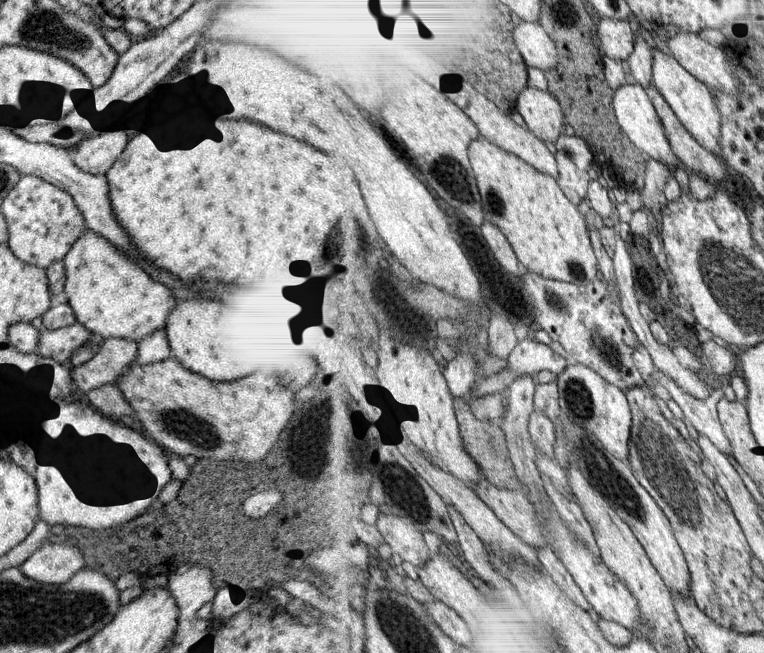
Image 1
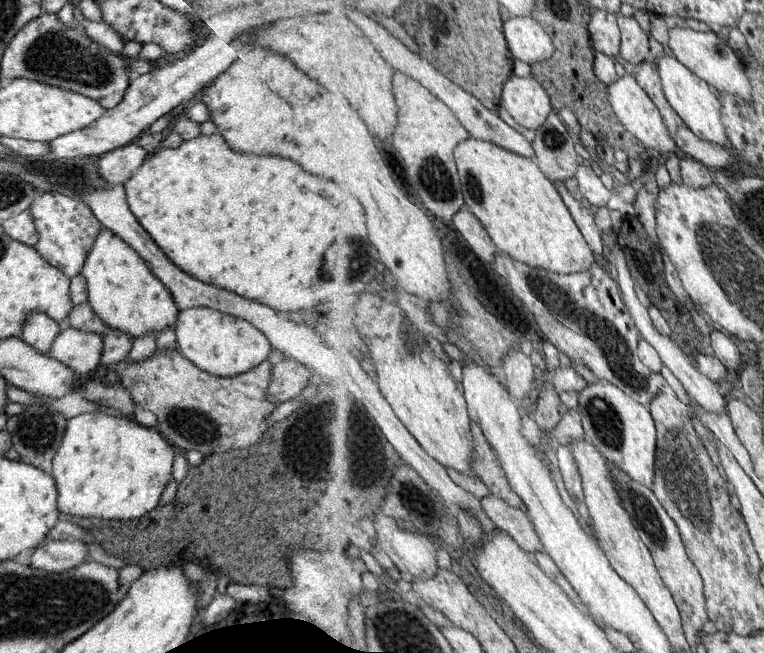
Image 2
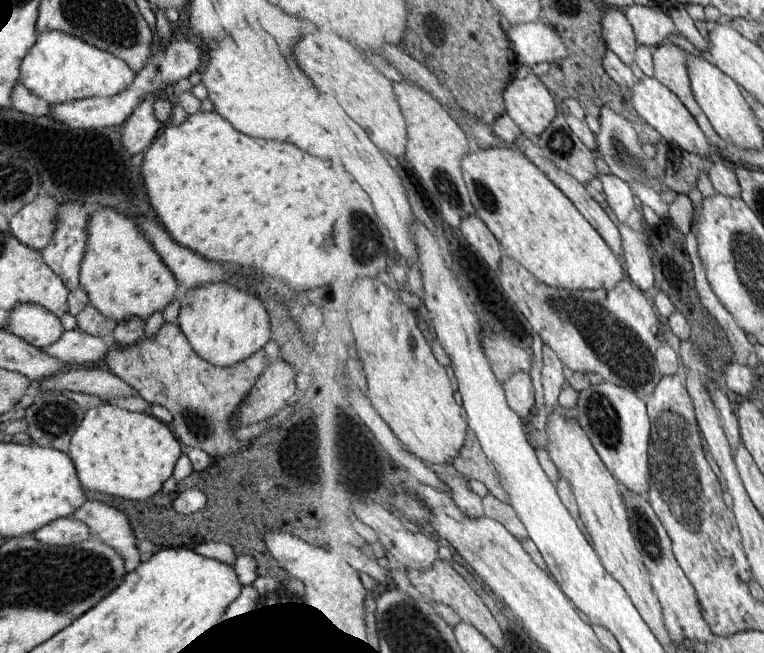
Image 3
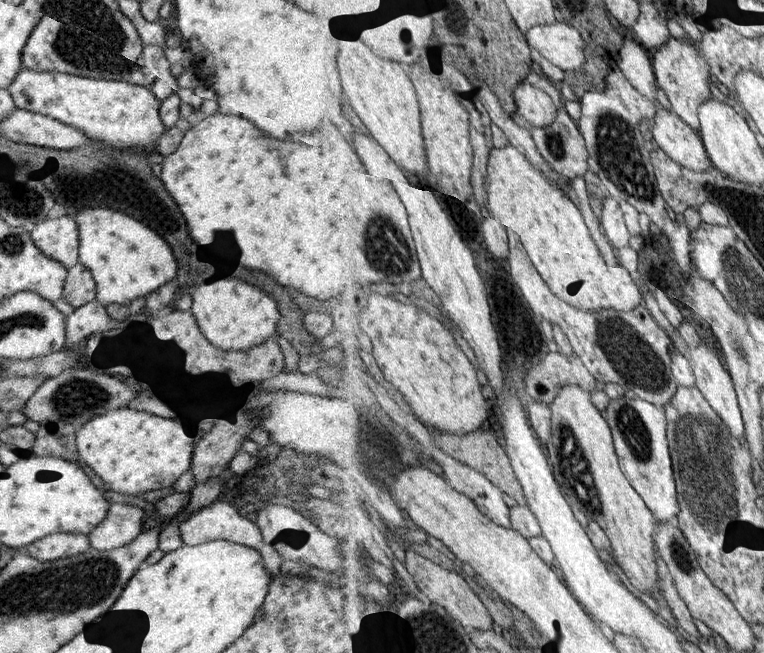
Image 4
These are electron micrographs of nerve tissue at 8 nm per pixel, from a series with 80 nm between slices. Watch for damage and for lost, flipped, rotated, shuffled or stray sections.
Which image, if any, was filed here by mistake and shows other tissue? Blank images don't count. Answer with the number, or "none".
none

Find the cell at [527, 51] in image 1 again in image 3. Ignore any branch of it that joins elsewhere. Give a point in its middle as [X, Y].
[535, 43]

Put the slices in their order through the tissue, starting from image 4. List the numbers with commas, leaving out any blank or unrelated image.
4, 3, 2, 1

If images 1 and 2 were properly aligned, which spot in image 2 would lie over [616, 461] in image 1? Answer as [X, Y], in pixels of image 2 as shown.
[635, 479]

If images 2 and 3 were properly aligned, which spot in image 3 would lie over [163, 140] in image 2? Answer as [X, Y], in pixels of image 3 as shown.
[170, 116]

